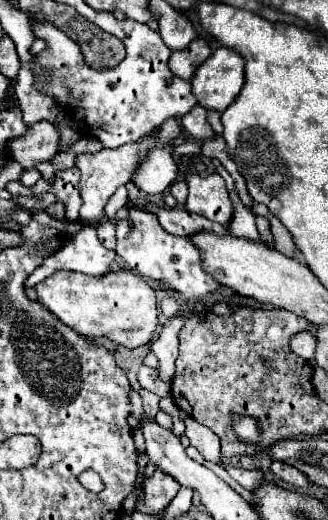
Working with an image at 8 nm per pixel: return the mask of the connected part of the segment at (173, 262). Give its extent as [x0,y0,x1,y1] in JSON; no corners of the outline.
[116,207,218,299]

